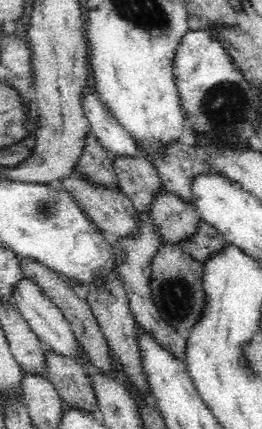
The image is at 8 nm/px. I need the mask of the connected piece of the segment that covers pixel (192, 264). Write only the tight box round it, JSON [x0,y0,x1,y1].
[151,245,207,329]

